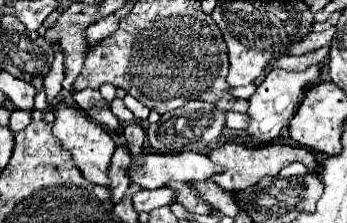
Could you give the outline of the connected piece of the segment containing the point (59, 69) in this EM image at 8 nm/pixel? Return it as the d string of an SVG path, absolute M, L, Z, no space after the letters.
M59 47L53 49L53 51L55 51L55 61L53 61L51 71L45 75L45 95L47 95L47 103L49 103L49 105L51 105L53 99L59 95L61 83L63 83L63 79L65 79L65 75L63 75L63 69L65 69L65 65L63 65L63 53L61 53Z

